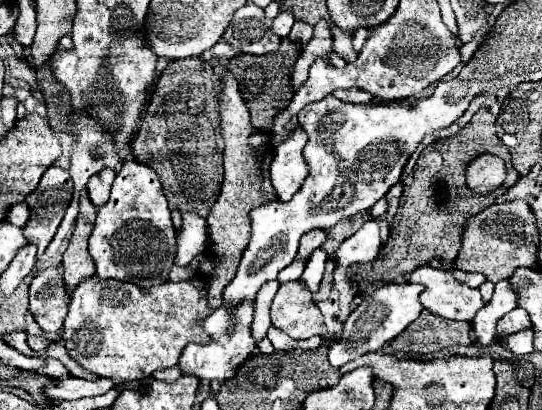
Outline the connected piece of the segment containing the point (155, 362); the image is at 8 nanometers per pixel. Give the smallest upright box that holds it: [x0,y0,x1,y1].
[62,276,210,384]

